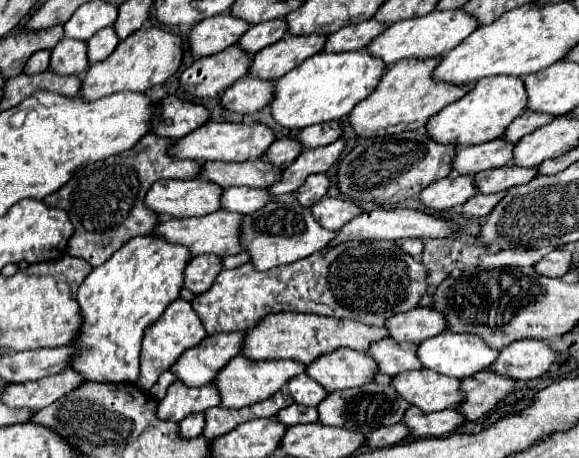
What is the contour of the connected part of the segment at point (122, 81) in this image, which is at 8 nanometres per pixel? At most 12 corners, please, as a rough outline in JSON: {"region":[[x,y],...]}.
{"region":[[159,27],[119,41],[81,83],[81,99],[145,93],[181,65],[181,39]]}

